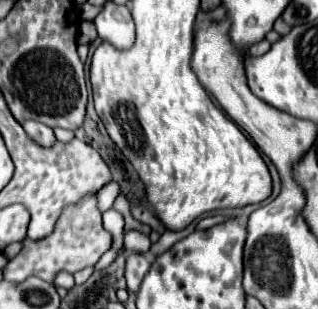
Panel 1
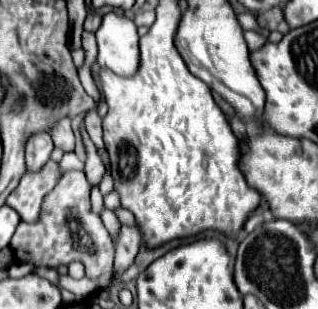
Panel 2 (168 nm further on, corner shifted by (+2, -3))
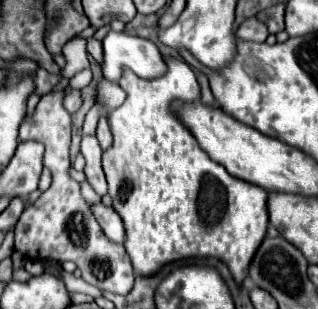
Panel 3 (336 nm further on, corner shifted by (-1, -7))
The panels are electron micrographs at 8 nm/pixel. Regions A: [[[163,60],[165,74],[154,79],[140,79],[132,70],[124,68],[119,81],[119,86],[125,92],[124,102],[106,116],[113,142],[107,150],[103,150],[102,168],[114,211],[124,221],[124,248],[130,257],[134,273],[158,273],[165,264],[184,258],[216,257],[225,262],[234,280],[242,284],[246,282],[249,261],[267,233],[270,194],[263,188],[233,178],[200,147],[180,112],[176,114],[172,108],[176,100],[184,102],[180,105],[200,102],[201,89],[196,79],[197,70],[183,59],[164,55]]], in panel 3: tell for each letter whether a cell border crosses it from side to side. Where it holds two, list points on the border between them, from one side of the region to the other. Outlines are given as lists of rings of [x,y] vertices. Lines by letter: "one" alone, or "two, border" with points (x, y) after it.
A: one

